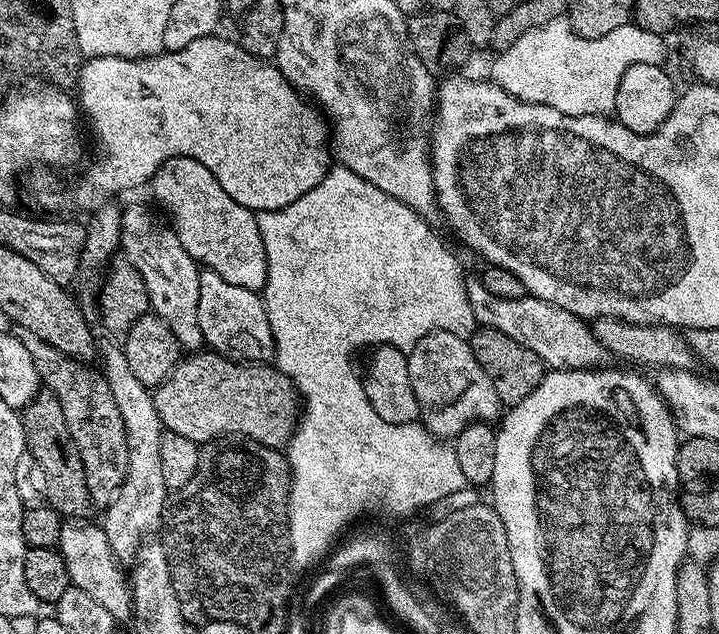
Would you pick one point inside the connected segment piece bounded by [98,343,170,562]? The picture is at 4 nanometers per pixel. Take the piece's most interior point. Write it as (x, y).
(129, 519)

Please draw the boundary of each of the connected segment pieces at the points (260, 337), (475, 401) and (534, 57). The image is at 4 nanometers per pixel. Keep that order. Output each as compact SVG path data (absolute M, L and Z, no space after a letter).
M207 270L201 271L198 282L198 326L204 335L205 345L226 358L245 362L273 359L276 347L266 318L263 295L242 286L230 286L230 282Z
M431 332L407 353L410 386L422 409L422 424L437 438L455 438L468 424L496 422L501 419L502 405L494 382L478 366L471 343L449 332Z
M567 18L551 20L546 26L530 30L518 38L502 53L495 58L492 64L491 79L502 90L506 90L516 100L525 100L527 104L541 104L550 106L554 110L560 110L562 114L571 116L601 116L608 118L615 113L616 95L620 80L626 70L634 64L658 64L663 65L664 55L668 48L664 45L665 37L658 33L648 33L640 29L633 22L618 26L610 30L602 38L582 38L576 36L572 24Z

